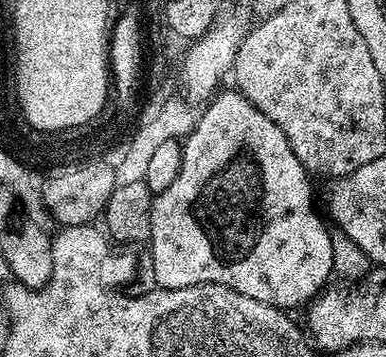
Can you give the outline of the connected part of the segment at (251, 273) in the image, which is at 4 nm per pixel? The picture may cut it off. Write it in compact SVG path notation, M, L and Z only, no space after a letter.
M230 91L230 93L218 92L200 110L197 118L197 126L184 138L181 146L181 166L179 175L175 175L175 180L171 187L167 187L161 193L156 194L153 199L153 210L151 211L151 235L147 242L148 252L153 258L152 280L162 289L182 289L192 285L202 285L203 283L219 283L239 291L243 295L251 295L251 299L259 299L264 305L273 305L277 309L293 311L296 305L308 306L309 302L330 284L333 264L331 263L331 239L329 238L331 229L321 222L321 217L317 214L317 209L313 206L313 185L311 174L295 159L291 151L291 143L287 143L287 135L263 115L252 105L242 93Z

